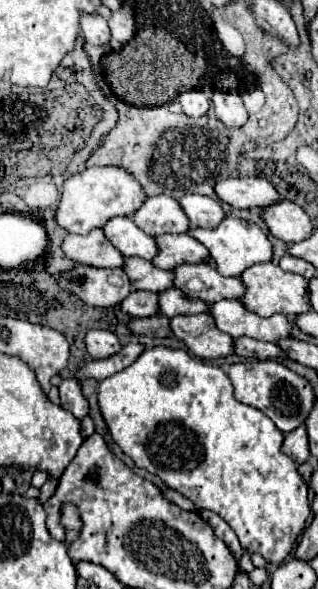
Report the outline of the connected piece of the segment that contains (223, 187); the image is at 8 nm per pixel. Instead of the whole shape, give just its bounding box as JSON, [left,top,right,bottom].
[215,178,281,208]

